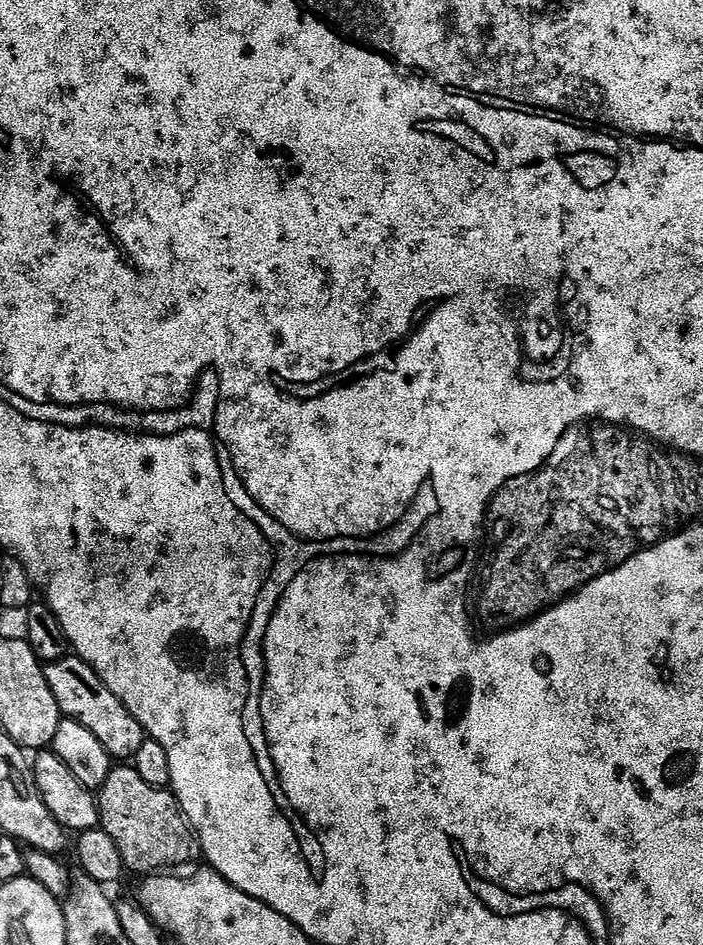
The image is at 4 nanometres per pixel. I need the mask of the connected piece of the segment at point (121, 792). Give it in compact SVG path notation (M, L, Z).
M116 766L98 789L99 827L114 840L125 869L139 874L172 870L194 852L194 836L171 791L145 782L132 766Z

